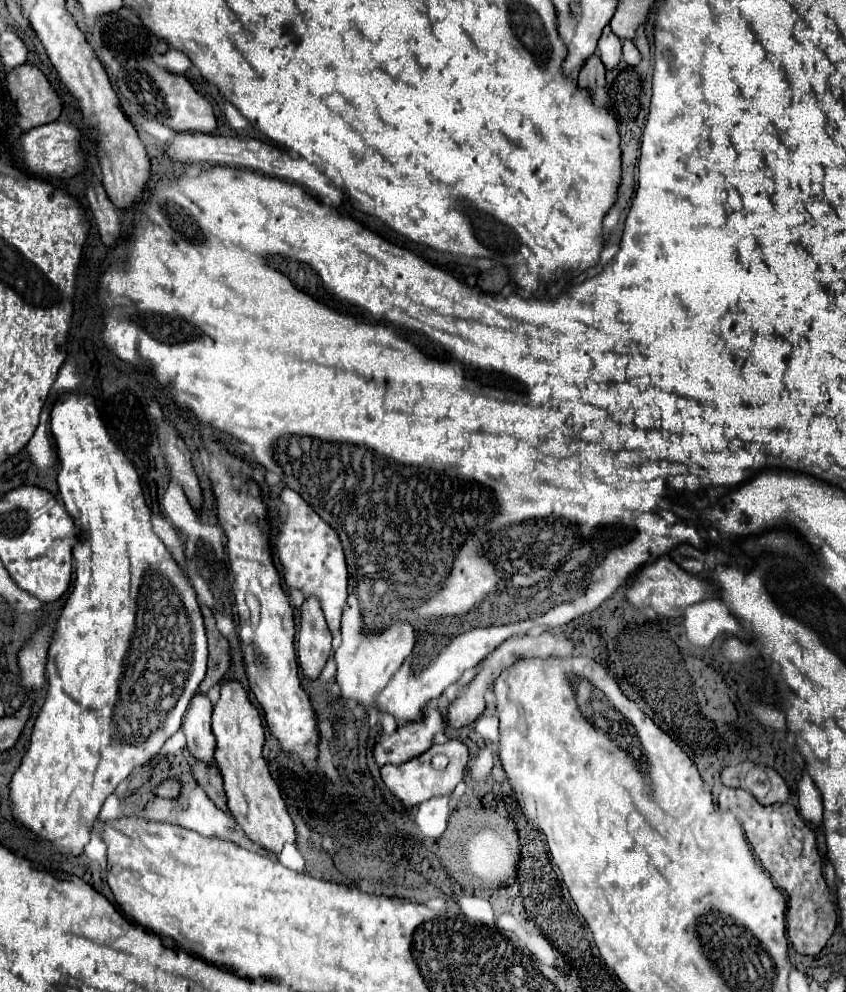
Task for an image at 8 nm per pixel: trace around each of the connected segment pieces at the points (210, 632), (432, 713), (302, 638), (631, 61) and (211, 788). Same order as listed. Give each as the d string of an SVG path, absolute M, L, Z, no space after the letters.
M202 605L200 609L202 609L202 615L204 615L204 623L206 623L210 657L208 657L206 677L204 677L202 685L198 687L198 691L208 693L208 689L214 687L220 679L224 679L226 673L228 673L228 669L230 669L230 645L228 645L226 637L218 631L214 613L212 613L208 607L204 607L204 605Z
M428 707L424 721L412 723L412 725L402 725L394 735L378 735L376 747L374 747L374 759L380 767L386 763L404 763L410 761L412 757L422 755L426 749L434 745L434 735L446 729L444 715Z
M310 597L302 603L302 619L298 633L298 663L306 679L310 681L318 679L320 671L326 665L330 643L332 643L332 635L326 627L318 599Z
M624 41L624 45L622 45L622 59L630 67L636 67L640 63L640 53L638 53L638 49L630 41Z
M194 759L192 773L194 773L194 779L200 783L200 787L204 789L204 793L218 805L218 809L228 813L226 795L224 795L224 787L222 787L222 773L220 773L218 765L216 763L208 765L208 763Z

